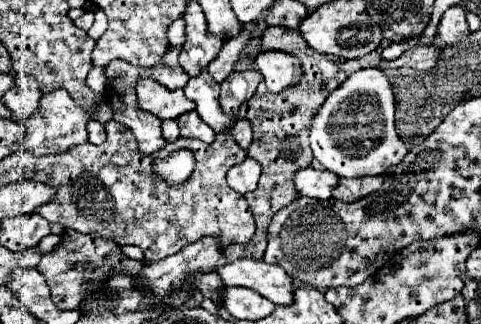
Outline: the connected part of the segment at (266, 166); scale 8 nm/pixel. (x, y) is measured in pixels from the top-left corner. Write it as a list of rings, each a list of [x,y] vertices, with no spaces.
[[[268,26],[264,30],[262,36],[262,50],[282,50],[288,54],[294,54],[296,58],[300,58],[302,68],[304,68],[304,76],[302,82],[298,86],[294,86],[294,90],[282,90],[280,94],[270,94],[268,100],[268,92],[264,86],[260,86],[254,94],[254,98],[246,100],[242,104],[242,108],[238,110],[236,118],[238,120],[248,120],[252,124],[254,130],[254,140],[248,148],[248,156],[254,158],[256,162],[260,162],[262,166],[262,176],[258,182],[258,188],[254,192],[244,194],[244,198],[248,198],[248,206],[254,214],[256,220],[256,234],[254,238],[246,244],[246,246],[230,246],[230,250],[224,250],[226,262],[234,262],[238,258],[254,258],[254,260],[262,260],[264,252],[266,252],[266,244],[268,244],[268,224],[274,218],[274,214],[278,210],[282,210],[284,206],[292,204],[298,198],[298,190],[294,186],[294,174],[298,170],[304,170],[310,166],[312,162],[312,150],[310,150],[310,142],[308,142],[308,132],[310,132],[310,124],[314,114],[320,110],[322,102],[328,98],[328,94],[332,90],[336,90],[352,72],[360,70],[360,68],[380,68],[380,70],[390,70],[390,68],[400,68],[400,66],[410,66],[416,70],[430,70],[438,58],[440,58],[440,46],[438,44],[430,44],[430,46],[414,46],[410,50],[406,50],[400,58],[392,60],[392,62],[384,62],[380,58],[378,52],[370,52],[366,54],[366,58],[358,58],[358,60],[350,60],[350,62],[342,62],[342,58],[330,58],[330,54],[318,54],[316,50],[310,50],[310,46],[306,44],[306,40],[302,38],[302,34],[298,30],[286,34],[286,30],[278,30],[276,26]]]

